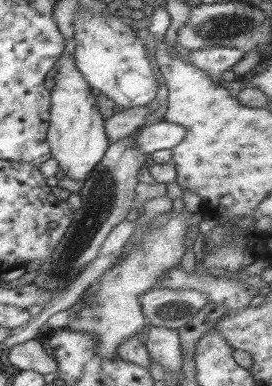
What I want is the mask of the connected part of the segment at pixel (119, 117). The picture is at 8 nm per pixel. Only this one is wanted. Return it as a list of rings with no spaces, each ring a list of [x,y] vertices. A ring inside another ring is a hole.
[[[146,106],[124,108],[121,112],[115,112],[104,123],[108,140],[116,142],[132,134],[146,120],[149,112],[150,109]]]

